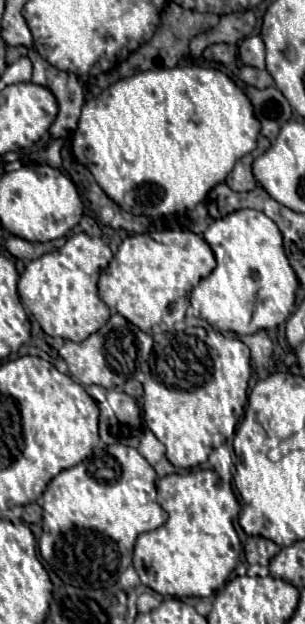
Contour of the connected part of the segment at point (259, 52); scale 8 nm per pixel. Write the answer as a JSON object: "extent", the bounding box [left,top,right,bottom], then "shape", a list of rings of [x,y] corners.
{"extent":[239,35,265,69],"shape":[[[251,35],[239,43],[239,55],[245,65],[265,69],[265,47],[259,35]]]}

